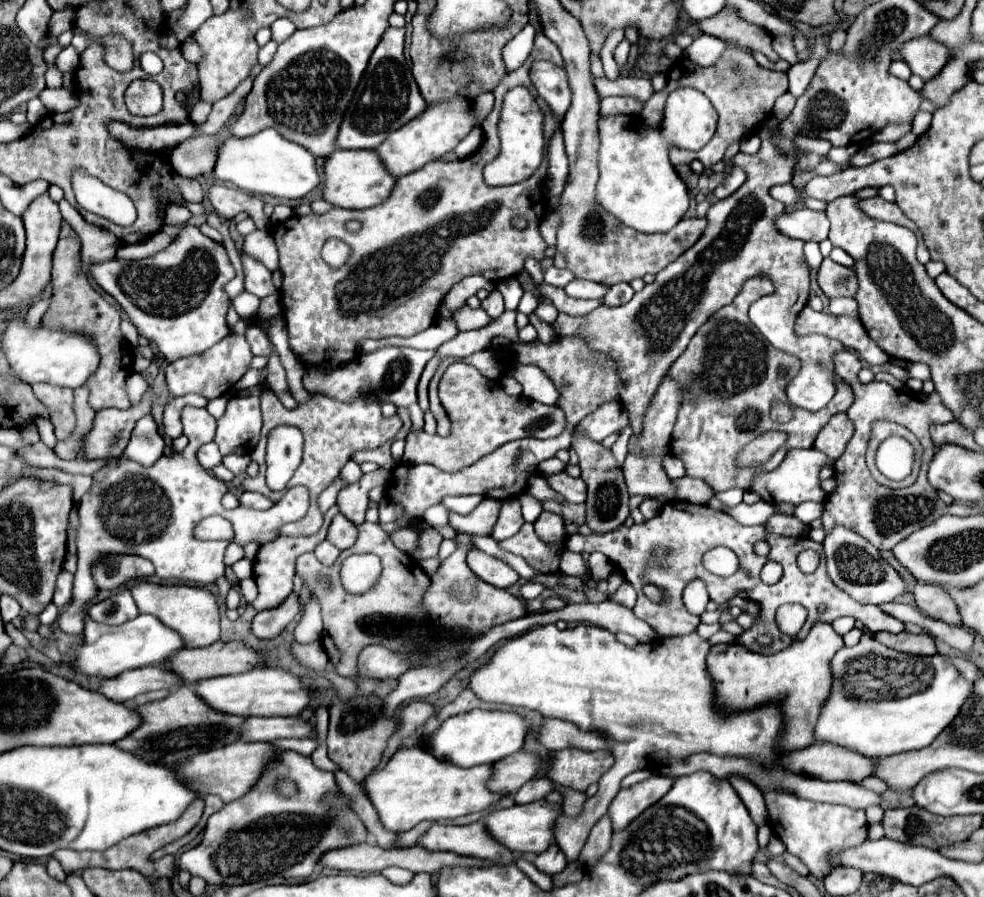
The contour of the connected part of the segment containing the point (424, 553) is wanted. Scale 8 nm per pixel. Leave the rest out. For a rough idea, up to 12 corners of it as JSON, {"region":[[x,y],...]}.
{"region":[[434,528],[420,533],[416,560],[434,558],[443,537]]}

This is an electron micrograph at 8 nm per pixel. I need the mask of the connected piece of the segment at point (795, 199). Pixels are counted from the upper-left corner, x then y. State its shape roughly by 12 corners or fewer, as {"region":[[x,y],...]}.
{"region":[[790,182],[770,188],[770,196],[782,204],[796,206],[798,190]]}

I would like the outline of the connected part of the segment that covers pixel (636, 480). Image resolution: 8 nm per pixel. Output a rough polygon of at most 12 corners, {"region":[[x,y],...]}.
{"region":[[628,454],[622,470],[630,496],[676,498],[662,456]]}

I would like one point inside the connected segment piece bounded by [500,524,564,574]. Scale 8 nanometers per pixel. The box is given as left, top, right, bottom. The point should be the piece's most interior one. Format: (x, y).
(544, 557)

